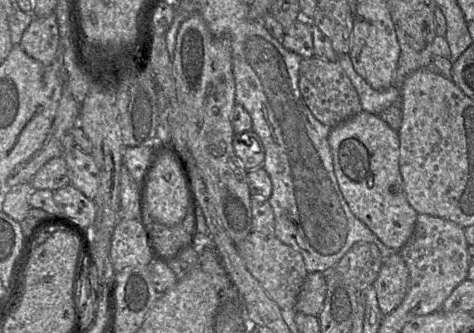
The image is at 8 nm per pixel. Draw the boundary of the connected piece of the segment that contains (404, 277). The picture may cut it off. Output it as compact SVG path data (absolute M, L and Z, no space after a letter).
M394 253L383 260L373 283L381 313L386 316L404 300L409 283L409 272L400 255Z

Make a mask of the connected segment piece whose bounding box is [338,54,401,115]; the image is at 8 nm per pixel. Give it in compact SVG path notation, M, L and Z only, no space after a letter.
M338 54L338 60L358 94L362 111L379 115L394 102L400 100L401 88L391 86L380 91L373 89L368 82L355 71L349 54Z

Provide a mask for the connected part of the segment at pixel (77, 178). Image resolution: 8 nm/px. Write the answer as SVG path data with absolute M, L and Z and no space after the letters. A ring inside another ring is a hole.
M76 143L74 149L62 155L69 171L70 184L80 190L88 199L93 200L100 186L100 172L92 155L81 152L76 148Z

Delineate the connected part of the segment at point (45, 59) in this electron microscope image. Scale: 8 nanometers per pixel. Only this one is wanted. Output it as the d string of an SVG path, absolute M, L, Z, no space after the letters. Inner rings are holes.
M53 13L45 18L33 18L24 31L19 45L28 56L42 65L51 65L59 46L56 15Z

